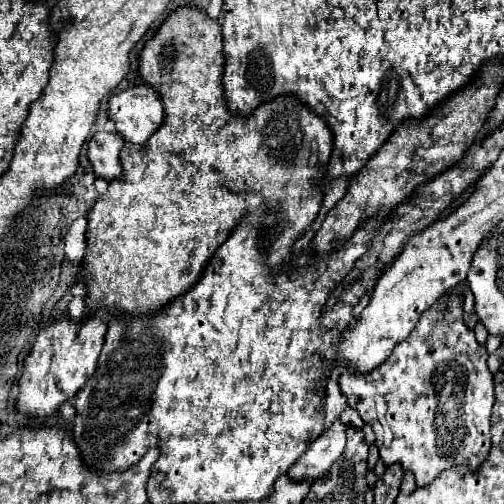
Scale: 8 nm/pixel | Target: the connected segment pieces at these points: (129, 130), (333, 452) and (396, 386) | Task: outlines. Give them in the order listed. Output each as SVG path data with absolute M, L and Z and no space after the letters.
M138 85L138 87L114 93L110 97L110 101L108 101L108 111L110 111L110 119L116 121L116 131L126 141L136 143L136 145L144 145L160 129L160 125L164 121L164 103L162 103L162 97L150 85Z
M338 419L334 425L322 433L310 449L292 465L288 477L294 481L316 481L326 475L326 471L338 461L346 445L346 425Z
M454 291L446 293L444 297L440 297L430 309L426 309L426 313L422 313L418 325L414 327L414 331L410 333L410 337L406 337L402 343L396 345L396 349L392 351L392 355L374 371L366 373L364 377L352 377L352 373L348 371L346 375L340 377L340 391L342 395L346 395L348 405L362 417L364 423L368 423L374 429L376 435L376 447L380 451L380 459L384 461L386 467L398 463L402 467L404 473L412 473L416 479L418 487L426 487L430 485L442 471L458 467L458 465L468 465L472 471L476 471L482 461L486 461L488 451L490 451L490 415L492 415L492 405L494 405L494 385L492 385L492 373L486 367L486 359L488 353L484 349L484 345L480 345L474 337L474 333L464 325L462 321L462 297L458 297Z

